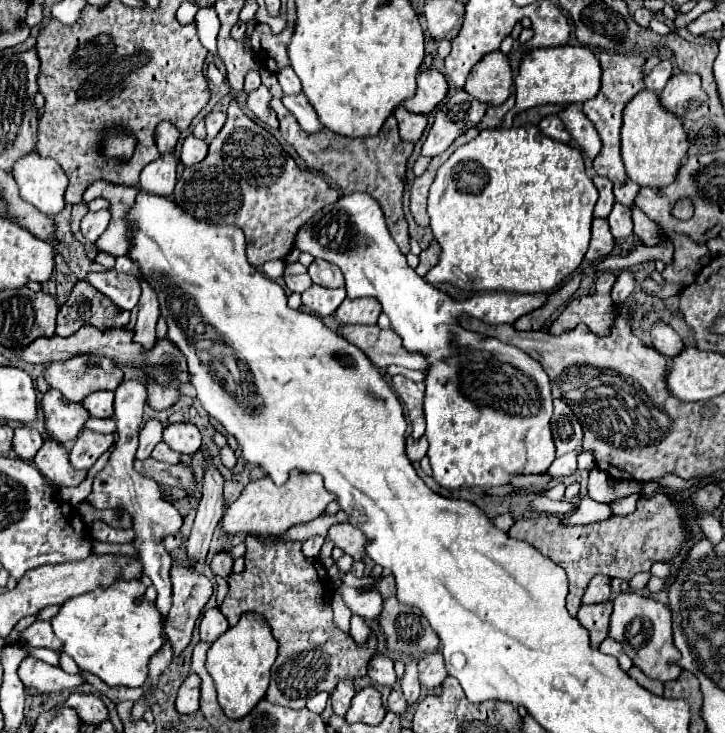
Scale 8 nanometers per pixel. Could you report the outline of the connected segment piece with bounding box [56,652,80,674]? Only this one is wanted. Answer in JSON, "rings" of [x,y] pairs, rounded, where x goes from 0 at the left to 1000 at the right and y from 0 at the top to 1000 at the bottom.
{"rings":[[[77,889],[80,896],[81,896],[81,902],[83,902],[83,910],[91,915],[95,920],[106,920],[109,918],[110,913],[109,910],[105,907],[105,903],[99,899],[99,896],[97,896],[94,892],[86,889],[86,891],[80,891]]]}

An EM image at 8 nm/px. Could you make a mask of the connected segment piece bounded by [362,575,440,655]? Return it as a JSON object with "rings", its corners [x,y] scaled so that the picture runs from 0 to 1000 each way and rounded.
{"rings":[[[541,784],[527,787],[516,798],[499,801],[499,806],[510,806],[510,804],[519,804],[527,812],[527,820],[530,820],[527,834],[521,839],[521,853],[524,853],[524,861],[530,864],[532,885],[538,891],[549,891],[549,894],[579,894],[579,891],[596,891],[596,888],[604,885],[604,880],[607,880],[604,866],[596,861],[596,855],[590,853],[590,847],[579,836],[574,839],[574,836],[563,834],[563,828],[557,828],[554,823],[546,820],[546,801],[543,801]]]}

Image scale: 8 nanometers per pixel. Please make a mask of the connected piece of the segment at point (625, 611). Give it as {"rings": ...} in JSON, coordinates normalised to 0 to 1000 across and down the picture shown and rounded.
{"rings":[[[855,809],[847,820],[847,834],[841,844],[841,869],[858,877],[861,891],[874,902],[877,910],[888,915],[888,921],[908,929],[927,929],[938,921],[941,910],[930,902],[938,902],[938,888],[930,883],[927,872],[927,834],[880,809]]]}

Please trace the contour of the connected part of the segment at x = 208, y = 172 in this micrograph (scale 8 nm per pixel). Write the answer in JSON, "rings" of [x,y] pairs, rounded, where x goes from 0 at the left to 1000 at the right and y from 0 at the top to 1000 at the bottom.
{"rings":[[[326,132],[312,157],[309,173],[287,198],[287,211],[251,233],[237,271],[268,299],[331,310],[339,321],[342,359],[361,364],[367,356],[394,353],[417,307],[469,266],[441,239],[417,233],[372,179],[337,157]]]}

